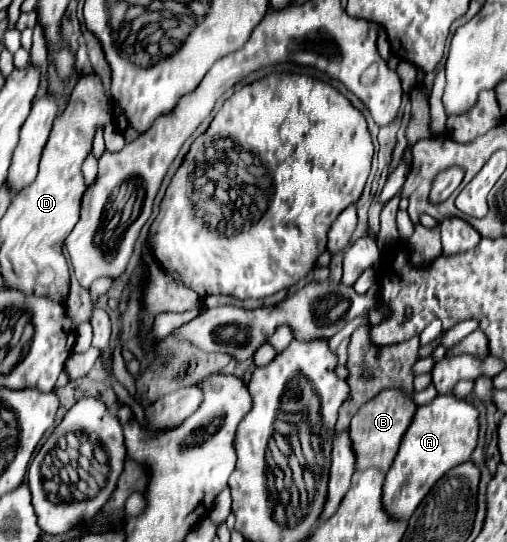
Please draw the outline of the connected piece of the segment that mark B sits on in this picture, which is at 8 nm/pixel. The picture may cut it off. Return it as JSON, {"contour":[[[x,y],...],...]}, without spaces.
{"contour":[[[384,391],[376,395],[376,399],[370,399],[352,417],[350,423],[350,441],[352,441],[352,451],[356,455],[356,469],[378,469],[386,473],[396,457],[400,439],[414,417],[414,411],[416,405],[412,403],[412,399],[400,395],[400,391]]]}

